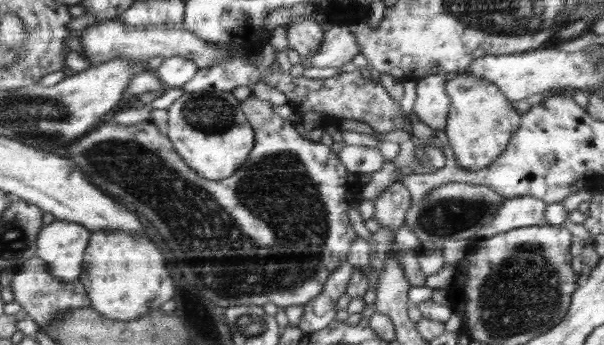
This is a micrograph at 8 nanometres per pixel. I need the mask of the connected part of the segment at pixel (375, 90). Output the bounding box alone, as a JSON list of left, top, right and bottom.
[262,68,412,135]

